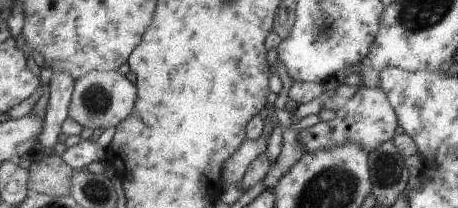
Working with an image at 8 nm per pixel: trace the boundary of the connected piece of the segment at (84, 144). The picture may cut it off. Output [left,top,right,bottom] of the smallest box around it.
[60,127,115,172]

